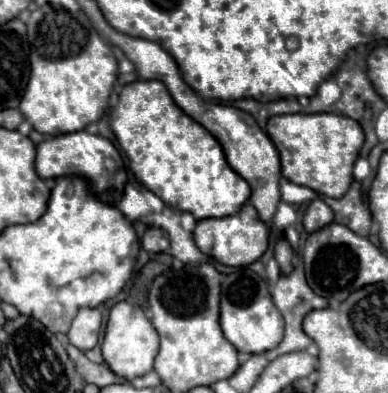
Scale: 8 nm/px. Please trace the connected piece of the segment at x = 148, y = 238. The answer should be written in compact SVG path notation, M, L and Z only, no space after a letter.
M147 228L141 238L141 246L147 252L165 252L169 248L169 238L161 228Z

